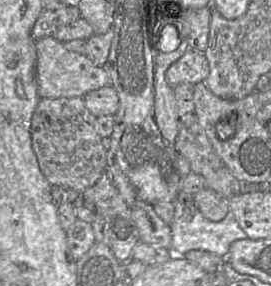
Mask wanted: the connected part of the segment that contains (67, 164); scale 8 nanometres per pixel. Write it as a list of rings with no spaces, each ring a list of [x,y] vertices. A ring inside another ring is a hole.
[[[83,97],[41,98],[31,119],[32,148],[42,174],[51,186],[68,187],[83,193],[94,186],[107,168],[107,150],[96,130],[96,117],[86,108]]]

